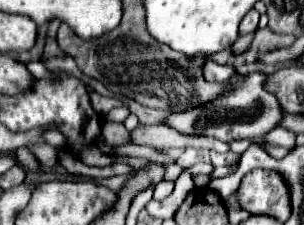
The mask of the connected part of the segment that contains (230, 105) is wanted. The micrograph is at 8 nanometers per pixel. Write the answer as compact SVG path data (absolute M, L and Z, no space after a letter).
M260 72L248 74L248 78L244 82L236 84L222 98L218 98L206 106L200 106L200 108L170 114L170 118L164 124L172 126L184 134L212 136L212 138L218 138L222 142L232 142L238 138L248 138L248 140L260 142L264 138L264 134L280 122L280 116L282 116L282 108L280 108L278 100L262 88L264 80L266 80L266 76Z

